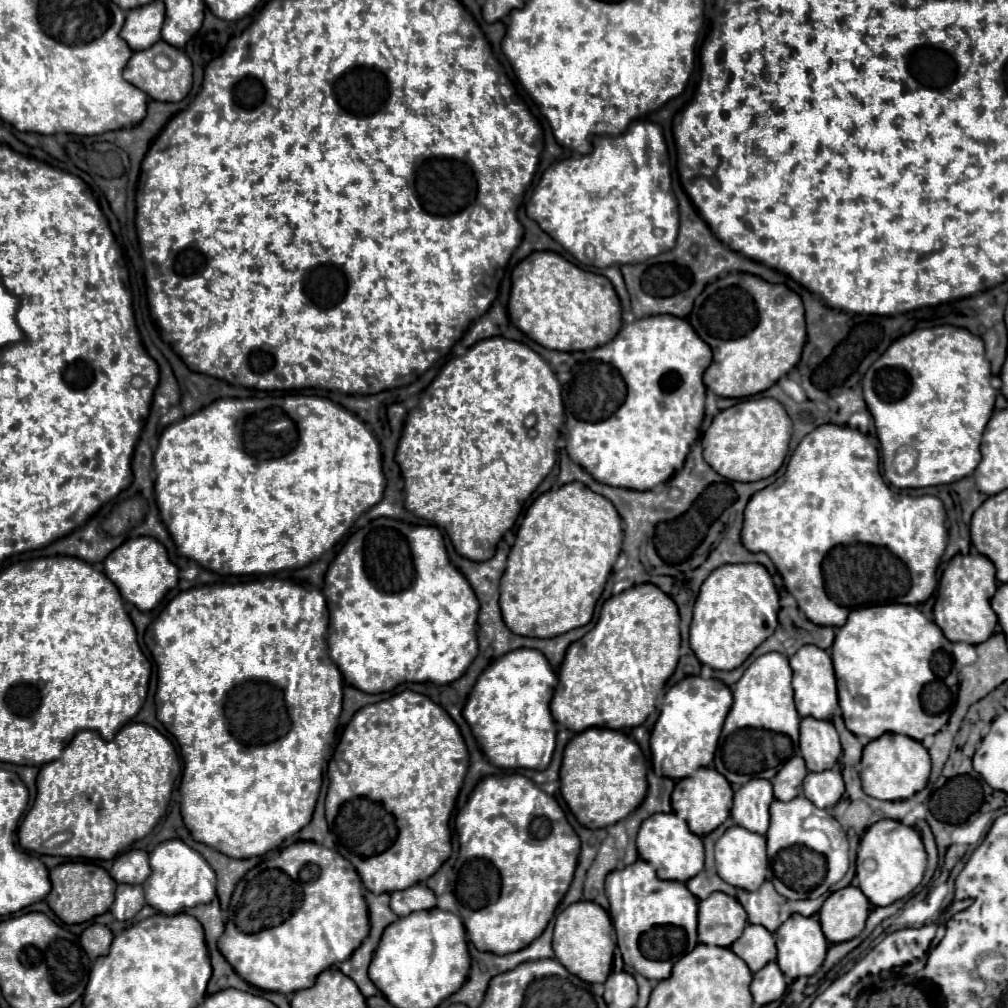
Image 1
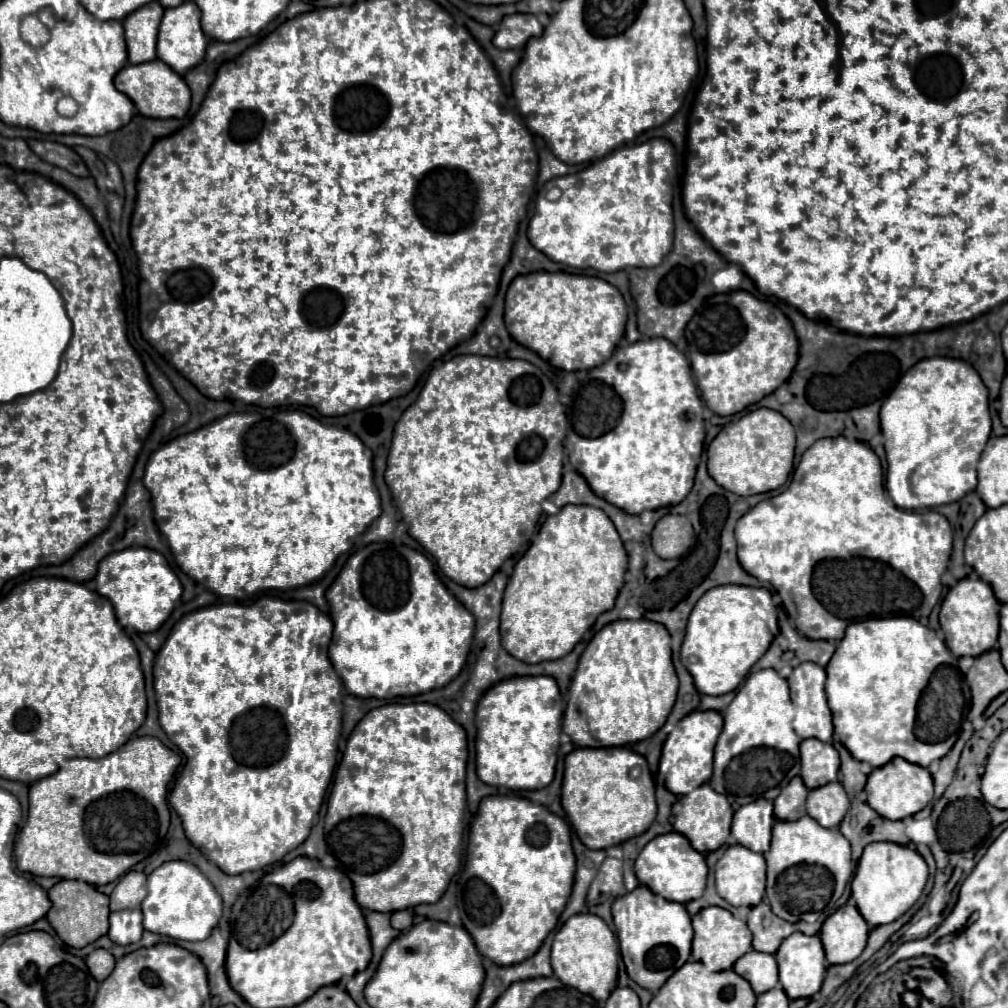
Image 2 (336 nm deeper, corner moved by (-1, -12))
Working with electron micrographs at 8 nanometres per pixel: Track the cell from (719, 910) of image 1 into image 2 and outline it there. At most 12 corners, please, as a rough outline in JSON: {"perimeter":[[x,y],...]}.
{"perimeter":[[719,906],[693,916],[691,954],[713,972],[751,950],[751,930]]}

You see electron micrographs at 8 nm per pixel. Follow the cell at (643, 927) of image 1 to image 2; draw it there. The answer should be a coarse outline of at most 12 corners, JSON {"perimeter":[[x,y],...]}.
{"perimeter":[[639,884],[611,912],[629,978],[655,994],[691,956],[685,906]]}

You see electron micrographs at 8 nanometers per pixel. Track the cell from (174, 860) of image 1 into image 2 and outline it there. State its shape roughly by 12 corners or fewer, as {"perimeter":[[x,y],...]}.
{"perimeter":[[185,860],[147,878],[141,904],[149,932],[203,940],[221,898]]}

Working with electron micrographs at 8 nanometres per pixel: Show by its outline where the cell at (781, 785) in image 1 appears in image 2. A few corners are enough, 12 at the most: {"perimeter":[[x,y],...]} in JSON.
{"perimeter":[[795,776],[775,798],[779,820],[805,816],[807,786]]}

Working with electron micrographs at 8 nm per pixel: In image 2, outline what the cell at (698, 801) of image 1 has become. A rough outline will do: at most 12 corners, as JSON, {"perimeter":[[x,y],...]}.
{"perimeter":[[709,784],[673,806],[673,830],[705,854],[725,844],[731,804]]}

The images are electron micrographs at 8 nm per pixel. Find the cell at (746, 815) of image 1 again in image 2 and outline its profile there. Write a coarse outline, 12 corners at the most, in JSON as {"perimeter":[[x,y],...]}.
{"perimeter":[[773,801],[734,812],[727,843],[769,850]]}

